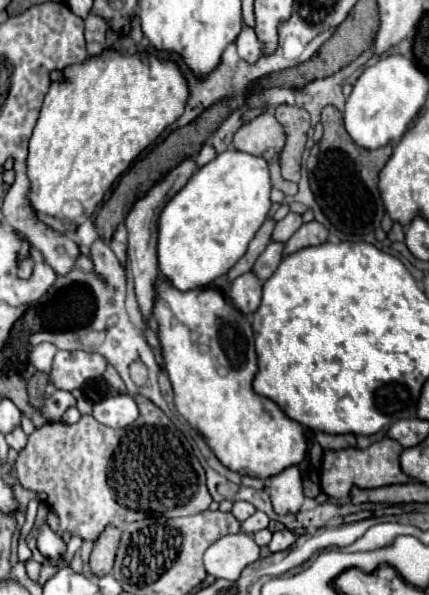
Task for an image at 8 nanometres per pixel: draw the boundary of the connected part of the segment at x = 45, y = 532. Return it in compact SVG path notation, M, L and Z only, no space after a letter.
M44 525L38 533L38 549L42 555L50 557L54 563L64 555L66 543L62 541L60 535L56 535L48 525Z

